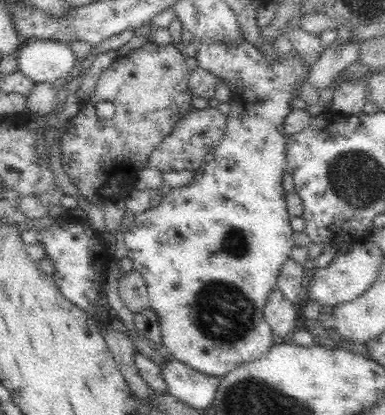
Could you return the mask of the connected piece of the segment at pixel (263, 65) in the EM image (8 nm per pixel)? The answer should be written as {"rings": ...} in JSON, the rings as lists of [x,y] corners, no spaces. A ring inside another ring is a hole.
{"rings":[[[209,40],[200,42],[199,48],[197,56],[198,67],[214,74],[217,78],[228,79],[235,84],[235,90],[232,91],[232,96],[229,100],[231,112],[227,116],[224,136],[222,136],[218,148],[214,150],[214,161],[202,164],[197,171],[198,175],[194,177],[194,180],[189,185],[171,188],[163,196],[158,206],[152,206],[132,217],[127,229],[123,232],[123,237],[127,248],[127,256],[134,265],[133,270],[142,275],[146,282],[146,287],[148,288],[148,309],[151,309],[158,317],[160,333],[162,333],[160,340],[160,343],[163,345],[162,348],[167,350],[171,358],[189,366],[192,370],[201,372],[204,376],[220,378],[237,366],[256,360],[274,346],[272,330],[263,316],[264,308],[270,294],[277,288],[277,281],[280,277],[282,266],[290,258],[292,248],[294,248],[294,239],[292,239],[294,231],[290,227],[290,215],[285,207],[284,195],[286,192],[282,186],[282,177],[286,168],[286,135],[281,133],[281,126],[287,112],[291,110],[288,100],[295,96],[297,86],[302,79],[307,78],[311,68],[302,67],[300,62],[297,61],[295,52],[292,52],[286,60],[282,60],[282,63],[274,55],[274,61],[269,65],[265,54],[261,54],[255,46],[244,40],[242,40],[242,44],[238,44],[232,50],[225,44],[209,42]]]}

